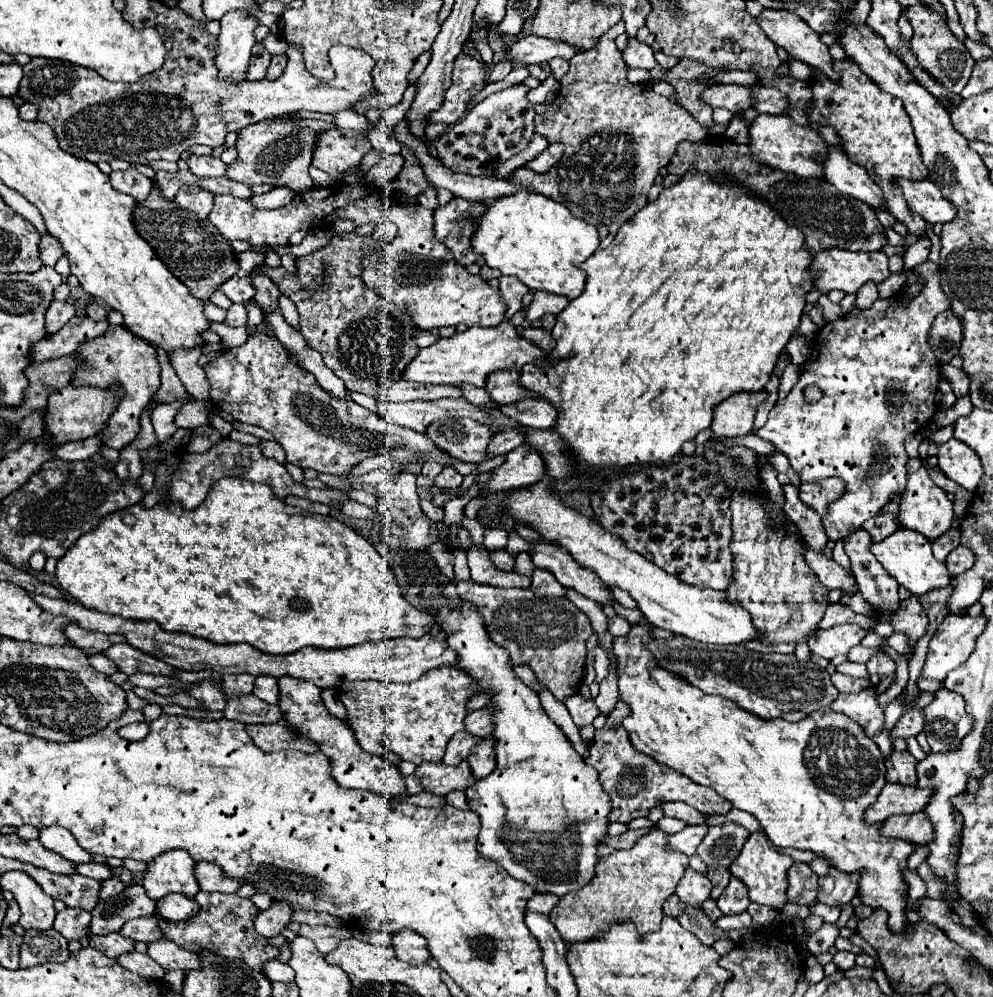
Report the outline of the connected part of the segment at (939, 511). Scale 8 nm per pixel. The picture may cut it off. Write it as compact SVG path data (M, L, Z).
M909 460L907 464L907 490L901 496L899 502L899 524L921 532L925 538L935 540L941 536L945 530L951 528L951 518L953 518L953 504L949 502L947 494L943 488L939 488L927 474L927 468L921 464L921 460Z

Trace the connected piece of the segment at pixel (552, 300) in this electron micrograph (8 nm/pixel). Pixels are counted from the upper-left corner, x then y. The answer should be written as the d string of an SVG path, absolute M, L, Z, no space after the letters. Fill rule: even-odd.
M537 290L537 292L533 292L533 300L531 300L529 308L525 310L525 320L533 324L533 322L539 320L543 314L559 314L567 304L569 304L569 298L553 296L553 294L549 294L549 292Z

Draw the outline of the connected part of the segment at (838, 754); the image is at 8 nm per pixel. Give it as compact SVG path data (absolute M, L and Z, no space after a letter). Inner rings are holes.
M641 618L637 624L631 626L631 632L627 636L619 636L619 638L613 638L613 656L615 656L615 670L617 670L617 680L619 680L619 700L625 702L629 708L631 708L631 714L625 718L625 730L629 732L629 738L631 738L631 744L635 746L637 752L641 754L647 754L651 756L653 760L657 760L659 764L665 764L685 776L689 776L693 782L697 784L703 784L703 786L709 786L713 788L719 796L723 796L725 800L729 800L733 804L733 808L737 810L745 810L749 814L753 814L761 828L765 830L765 834L769 836L769 840L775 844L775 846L791 846L791 848L801 848L801 850L813 850L817 852L819 856L823 858L829 858L831 864L843 872L861 872L861 878L859 878L859 894L863 898L863 904L867 906L873 906L873 908L885 908L889 912L889 928L895 930L895 932L901 932L905 926L907 926L907 916L905 916L905 908L907 908L907 884L901 876L901 870L907 868L907 856L915 850L913 844L909 840L901 840L901 838L885 838L881 836L879 832L879 826L867 826L863 822L863 812L867 808L867 804L873 804L881 792L881 788L887 784L885 782L885 758L879 750L879 746L869 740L865 736L865 732L861 732L861 726L853 720L849 720L849 716L845 714L839 714L839 712L833 712L831 708L821 708L809 716L805 716L801 722L787 722L783 718L777 718L777 720L761 720L757 716L753 716L751 712L745 712L743 708L739 708L735 702L731 700L725 700L721 696L709 696L705 692L701 692L699 688L695 688L693 684L689 684L687 680L683 680L683 676L679 674L673 674L665 668L661 668L655 660L655 656L651 654L651 650L647 648L647 644L653 640L651 636L653 632L653 626Z

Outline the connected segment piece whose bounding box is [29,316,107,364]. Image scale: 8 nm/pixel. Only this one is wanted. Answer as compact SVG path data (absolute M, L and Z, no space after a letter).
M75 316L71 318L59 332L35 342L31 346L31 362L43 362L43 360L55 360L61 356L69 356L75 352L77 344L81 340L91 340L95 336L101 336L105 332L107 320L93 322L87 316Z

